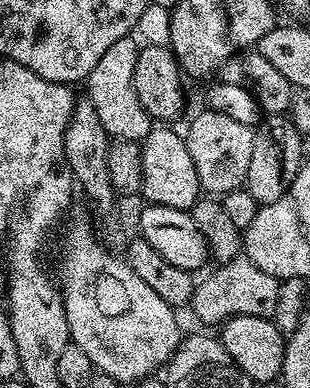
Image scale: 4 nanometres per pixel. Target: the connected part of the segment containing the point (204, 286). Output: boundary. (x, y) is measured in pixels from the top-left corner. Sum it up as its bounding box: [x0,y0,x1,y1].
[189,255,278,326]

